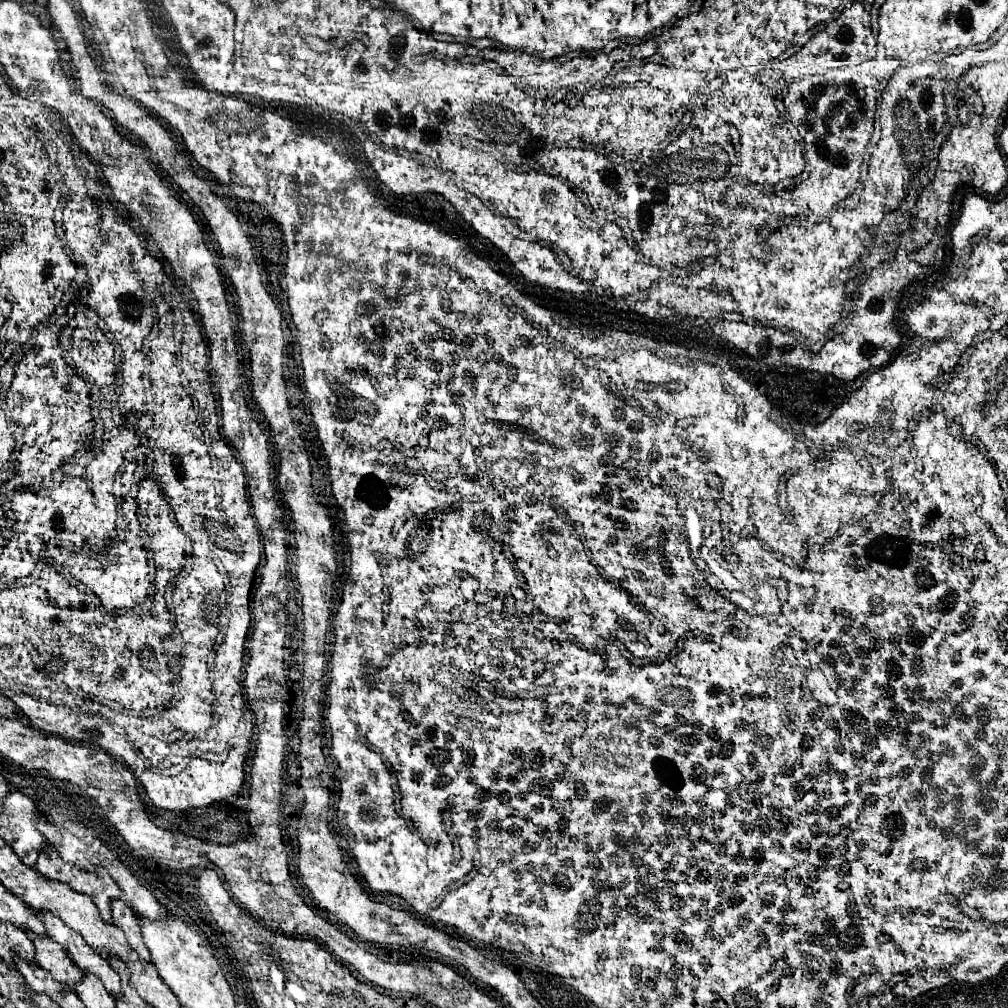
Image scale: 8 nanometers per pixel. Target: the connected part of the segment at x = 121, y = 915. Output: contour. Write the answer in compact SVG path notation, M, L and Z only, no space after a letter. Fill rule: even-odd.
M114 900L112 902L112 916L114 916L114 924L126 934L130 948L144 960L144 962L152 962L150 952L144 946L142 934L140 934L140 920L138 916L132 912L132 908L128 908L122 900Z

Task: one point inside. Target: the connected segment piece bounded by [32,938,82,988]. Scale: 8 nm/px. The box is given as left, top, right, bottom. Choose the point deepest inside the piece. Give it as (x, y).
(49, 955)

